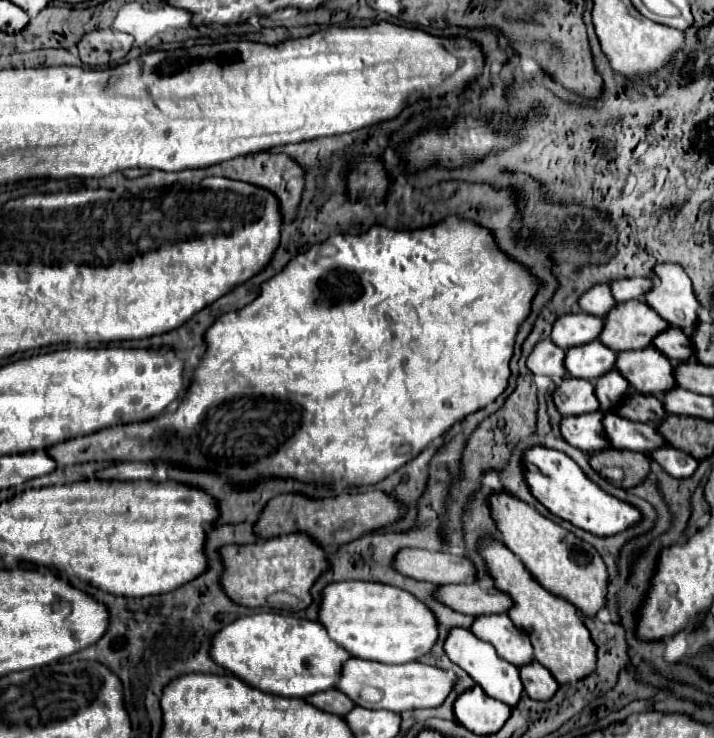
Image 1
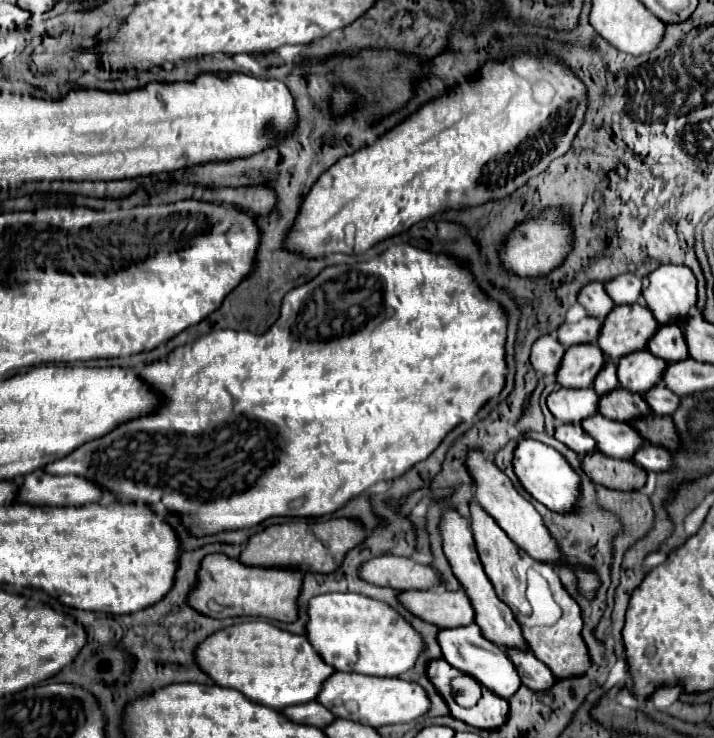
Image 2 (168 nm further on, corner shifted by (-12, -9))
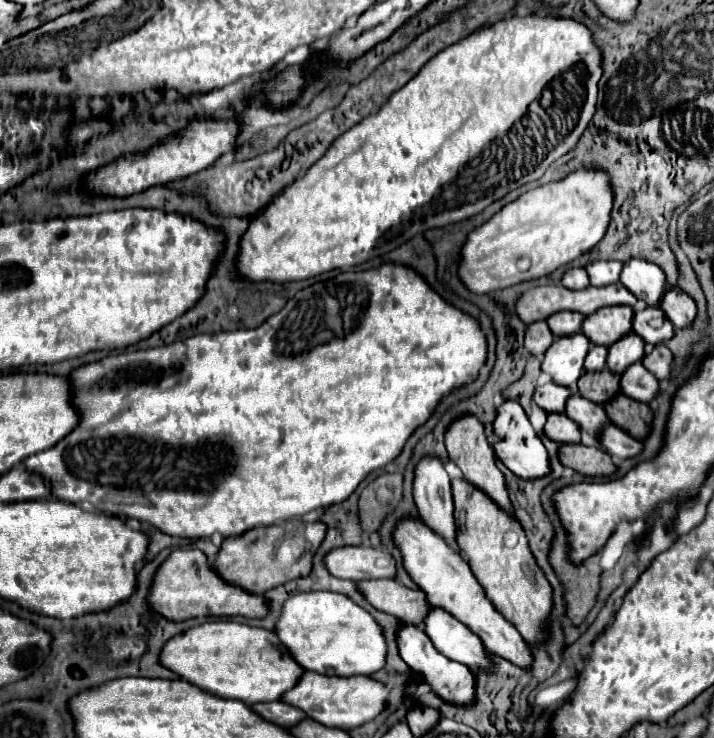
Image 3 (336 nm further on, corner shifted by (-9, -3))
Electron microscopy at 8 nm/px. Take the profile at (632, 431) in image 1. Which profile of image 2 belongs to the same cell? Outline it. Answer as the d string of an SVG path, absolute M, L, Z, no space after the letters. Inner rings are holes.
M602 414L596 418L582 422L582 428L598 442L598 450L620 460L632 460L634 454L646 446L646 440L638 434L638 430L626 422L608 420Z

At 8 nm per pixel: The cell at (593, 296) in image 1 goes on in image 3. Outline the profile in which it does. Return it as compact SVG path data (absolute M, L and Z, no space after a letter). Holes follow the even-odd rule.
M571 268L563 274L563 280L561 284L569 290L581 290L581 288L587 288L589 286L589 276L583 268Z

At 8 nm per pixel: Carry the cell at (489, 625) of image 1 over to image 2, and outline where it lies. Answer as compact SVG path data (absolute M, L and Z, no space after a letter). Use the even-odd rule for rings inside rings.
M446 510L442 514L440 530L442 530L442 540L444 540L444 554L446 554L446 558L452 564L454 576L460 580L462 588L466 590L466 594L472 598L472 604L476 606L476 624L480 626L484 638L488 638L490 642L498 644L500 648L528 650L528 644L526 644L526 640L522 636L520 624L516 622L512 610L496 596L486 572L482 570L482 562L480 562L480 558L476 554L474 536L472 536L472 530L468 526L468 520L462 514L454 512L454 510Z

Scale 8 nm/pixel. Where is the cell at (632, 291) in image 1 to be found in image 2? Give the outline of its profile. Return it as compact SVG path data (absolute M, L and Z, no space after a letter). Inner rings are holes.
M622 274L620 278L606 282L604 286L608 290L608 296L616 304L636 304L636 302L640 302L644 282L640 278L636 278L634 274Z

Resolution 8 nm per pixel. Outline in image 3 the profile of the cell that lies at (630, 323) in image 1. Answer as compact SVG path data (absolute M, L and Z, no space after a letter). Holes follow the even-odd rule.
M629 306L599 308L597 312L585 316L583 334L591 340L591 344L611 346L631 330L631 320L633 308Z

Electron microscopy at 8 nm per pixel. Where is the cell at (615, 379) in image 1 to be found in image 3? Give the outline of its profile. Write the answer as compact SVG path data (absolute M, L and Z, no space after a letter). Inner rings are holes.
M591 346L587 356L585 356L585 370L589 370L589 372L603 370L605 368L605 356L607 356L605 346Z

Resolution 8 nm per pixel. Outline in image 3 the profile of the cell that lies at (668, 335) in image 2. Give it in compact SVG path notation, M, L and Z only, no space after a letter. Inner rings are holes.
M647 306L647 308L635 310L633 332L637 332L645 340L645 344L653 346L673 336L673 324L665 318L661 308Z

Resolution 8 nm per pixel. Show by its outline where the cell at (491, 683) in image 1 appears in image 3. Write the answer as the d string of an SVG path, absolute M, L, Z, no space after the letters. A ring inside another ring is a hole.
M431 608L423 618L423 624L425 634L443 656L469 668L473 668L473 664L485 664L485 646L481 644L479 636L475 636L465 624L449 616L449 612Z

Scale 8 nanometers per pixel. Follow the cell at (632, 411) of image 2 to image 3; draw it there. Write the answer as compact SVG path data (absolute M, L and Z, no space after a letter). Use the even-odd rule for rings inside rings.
M603 368L601 372L585 372L579 378L579 392L583 398L603 404L609 396L615 396L619 390L619 374Z

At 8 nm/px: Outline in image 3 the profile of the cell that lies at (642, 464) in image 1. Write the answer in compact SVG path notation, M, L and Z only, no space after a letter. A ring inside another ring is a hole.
M561 444L559 462L583 476L603 476L603 474L615 472L615 464L611 456L599 446Z

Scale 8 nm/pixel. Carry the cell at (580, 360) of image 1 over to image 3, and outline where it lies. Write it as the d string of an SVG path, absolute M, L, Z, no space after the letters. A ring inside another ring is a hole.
M583 332L561 336L547 348L545 358L541 362L541 370L549 374L555 384L571 388L585 372L583 360L589 352L589 346L591 342Z

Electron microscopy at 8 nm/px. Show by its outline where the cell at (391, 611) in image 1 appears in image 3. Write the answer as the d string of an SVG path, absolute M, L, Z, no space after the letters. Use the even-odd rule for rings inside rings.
M301 592L289 596L275 624L279 642L301 668L325 676L371 674L385 666L385 638L373 616L335 592Z

